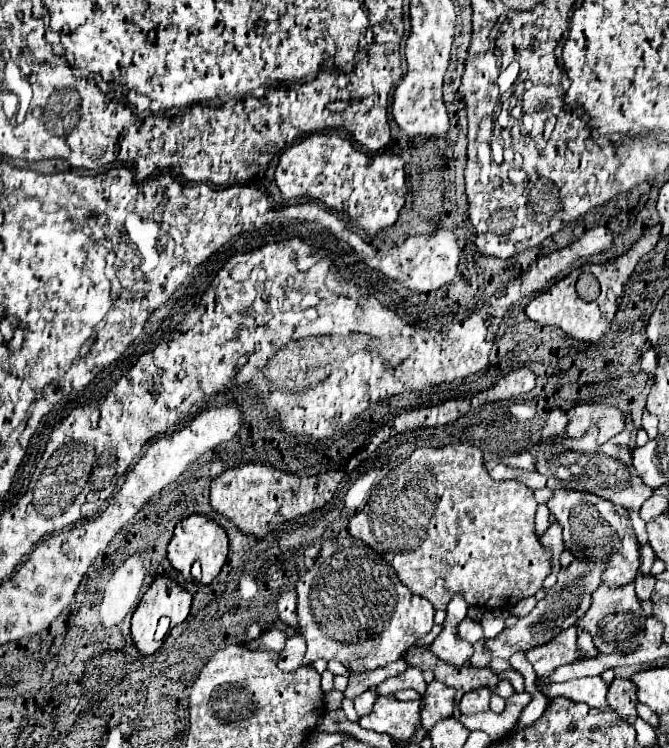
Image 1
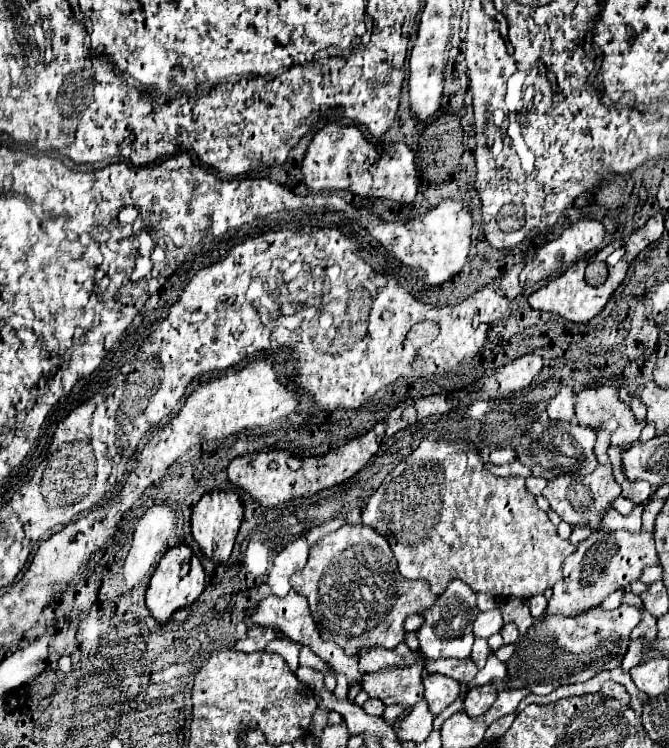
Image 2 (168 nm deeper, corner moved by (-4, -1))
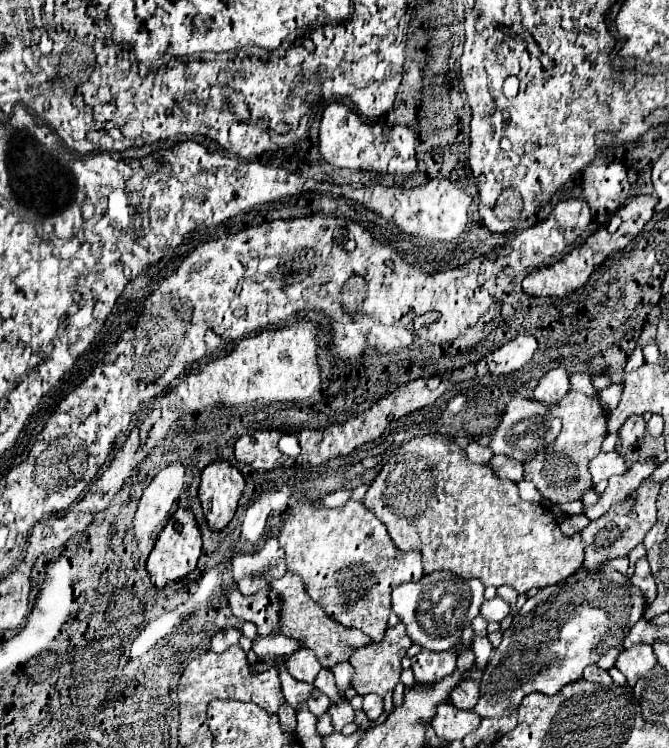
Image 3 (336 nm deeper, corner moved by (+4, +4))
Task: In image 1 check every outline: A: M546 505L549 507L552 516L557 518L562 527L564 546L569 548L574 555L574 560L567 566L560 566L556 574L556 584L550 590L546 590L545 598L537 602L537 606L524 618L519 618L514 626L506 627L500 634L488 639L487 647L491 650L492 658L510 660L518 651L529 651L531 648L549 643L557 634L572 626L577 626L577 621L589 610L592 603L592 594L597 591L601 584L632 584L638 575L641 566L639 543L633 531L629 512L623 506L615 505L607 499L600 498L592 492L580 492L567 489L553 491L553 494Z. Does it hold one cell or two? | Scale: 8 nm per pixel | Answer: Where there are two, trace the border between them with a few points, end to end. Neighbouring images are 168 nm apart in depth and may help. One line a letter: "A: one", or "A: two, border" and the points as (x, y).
A: two, border (574, 558), (584, 556), (589, 561), (606, 560), (607, 564), (601, 575), (602, 583)

